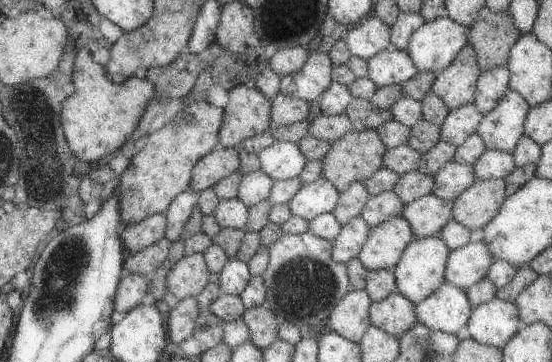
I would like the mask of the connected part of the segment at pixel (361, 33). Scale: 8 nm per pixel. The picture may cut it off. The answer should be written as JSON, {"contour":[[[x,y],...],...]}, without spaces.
{"contour":[[[366,16],[343,38],[349,56],[368,60],[390,47],[389,25],[372,16]]]}

